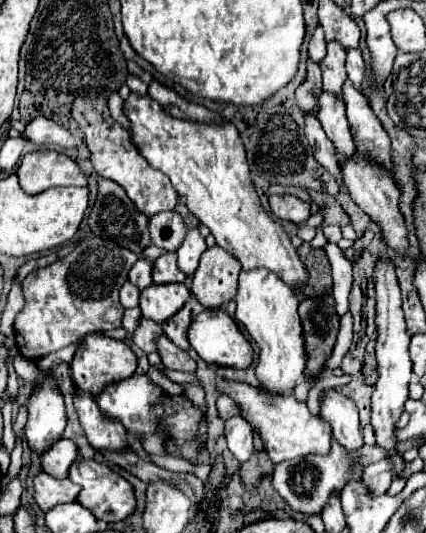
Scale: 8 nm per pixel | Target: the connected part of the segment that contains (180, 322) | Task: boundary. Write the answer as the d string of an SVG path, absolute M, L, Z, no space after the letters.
M191 296L184 307L182 307L172 319L168 319L168 321L164 321L164 323L160 325L160 327L164 329L164 333L166 333L166 337L168 337L174 345L178 345L180 349L184 349L184 351L190 349L190 343L188 343L188 335L186 335L186 333L188 333L188 327L190 327L190 323L192 323L192 311L194 306L196 306L196 311L204 310L199 302Z

